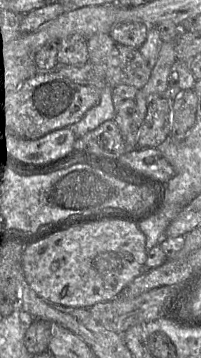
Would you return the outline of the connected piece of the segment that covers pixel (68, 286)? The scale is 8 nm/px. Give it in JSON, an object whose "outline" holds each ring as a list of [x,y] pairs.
{"outline":[[[119,219],[89,222],[30,244],[24,248],[22,256],[24,278],[39,297],[65,307],[90,308],[97,303],[112,300],[146,269],[146,236],[138,224]]]}

